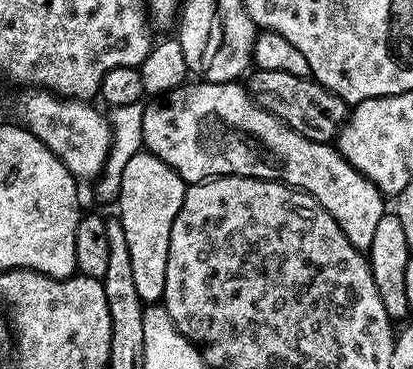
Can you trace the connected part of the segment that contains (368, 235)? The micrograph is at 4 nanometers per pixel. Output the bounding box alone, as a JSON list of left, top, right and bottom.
[143,80,385,251]

